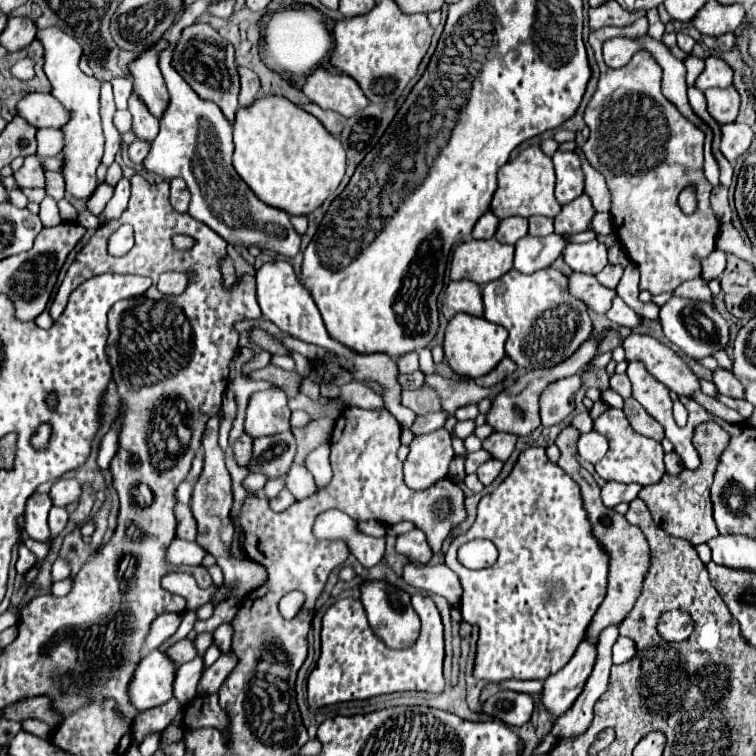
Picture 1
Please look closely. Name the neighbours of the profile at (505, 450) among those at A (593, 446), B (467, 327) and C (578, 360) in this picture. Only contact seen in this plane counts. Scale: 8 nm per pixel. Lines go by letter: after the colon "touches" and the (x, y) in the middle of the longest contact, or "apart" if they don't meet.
A: apart
B: apart
C: touches (507, 432)

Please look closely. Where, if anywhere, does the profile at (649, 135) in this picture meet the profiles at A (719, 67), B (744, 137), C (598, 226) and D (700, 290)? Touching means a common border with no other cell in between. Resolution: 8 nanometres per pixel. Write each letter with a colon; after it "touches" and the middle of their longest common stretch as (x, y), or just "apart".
A: apart
B: apart
C: touches (611, 221)
D: touches (686, 281)

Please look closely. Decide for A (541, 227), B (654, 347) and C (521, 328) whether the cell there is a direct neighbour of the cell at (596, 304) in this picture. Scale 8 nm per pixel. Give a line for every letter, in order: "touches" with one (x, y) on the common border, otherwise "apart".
A: apart
B: apart
C: touches (575, 297)

